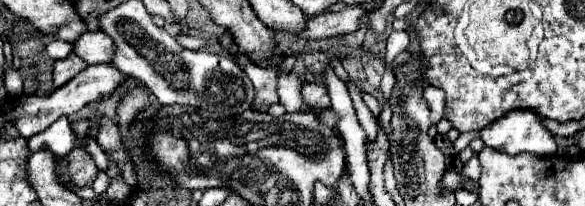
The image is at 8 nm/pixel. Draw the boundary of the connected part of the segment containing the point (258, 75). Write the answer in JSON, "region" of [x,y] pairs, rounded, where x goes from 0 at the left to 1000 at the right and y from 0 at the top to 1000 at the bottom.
{"region":[[[397,257],[397,277],[410,306],[410,325],[417,335],[417,354],[424,364],[424,383],[434,403],[438,432],[438,471],[431,500],[431,529],[438,539],[458,539],[462,510],[475,500],[475,451],[472,451],[472,345],[468,335],[448,335],[434,306],[427,306],[415,272]]]}

